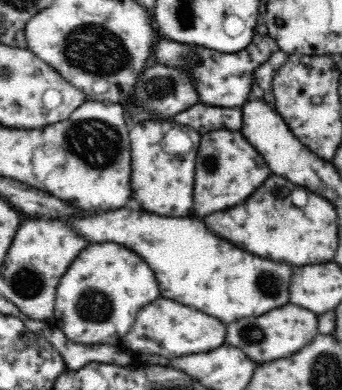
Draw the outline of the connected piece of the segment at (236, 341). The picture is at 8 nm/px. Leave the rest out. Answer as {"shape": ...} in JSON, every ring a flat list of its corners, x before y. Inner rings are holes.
{"shape":[[295,304,275,308,259,318,241,318,227,326,227,342,231,346,239,346,255,362,269,362,291,356,307,342,311,342,317,334,317,314]]}

